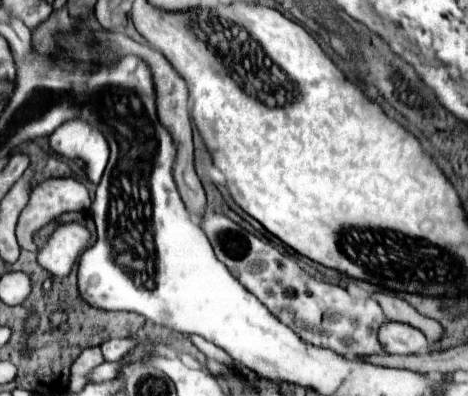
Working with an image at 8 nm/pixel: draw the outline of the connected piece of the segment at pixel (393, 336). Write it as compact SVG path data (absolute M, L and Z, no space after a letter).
M394 320L382 322L378 336L382 352L386 354L408 356L408 354L420 354L428 348L426 336L414 326L408 326L404 322L394 322Z

